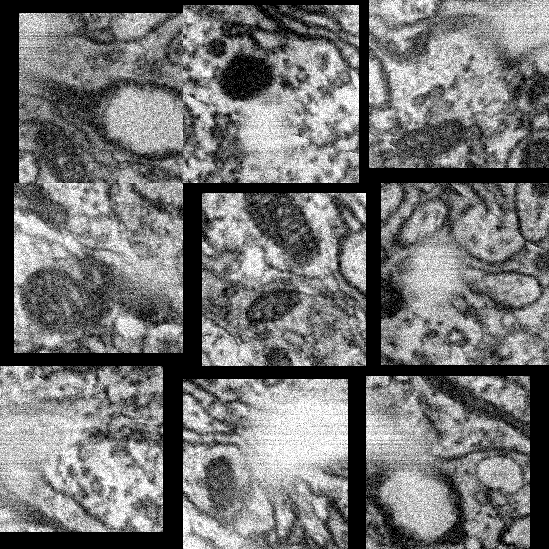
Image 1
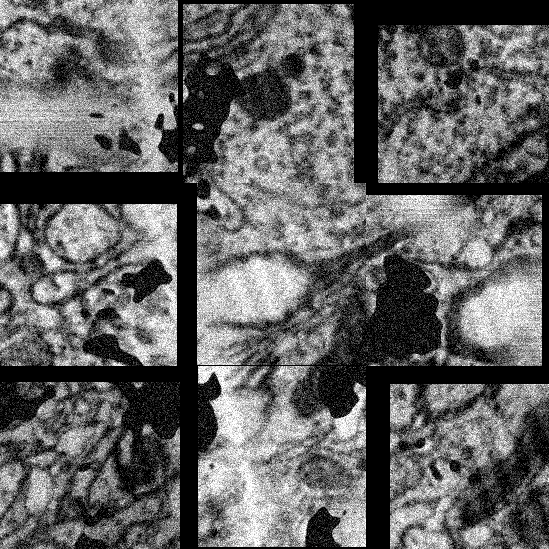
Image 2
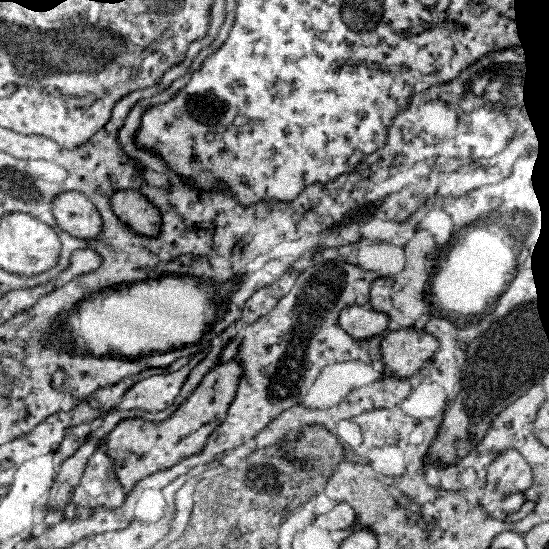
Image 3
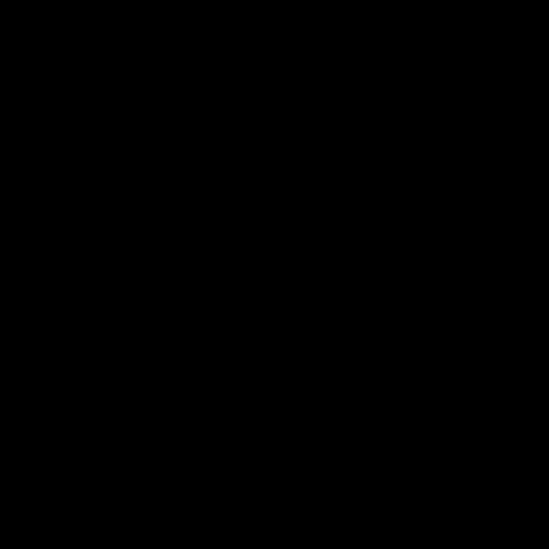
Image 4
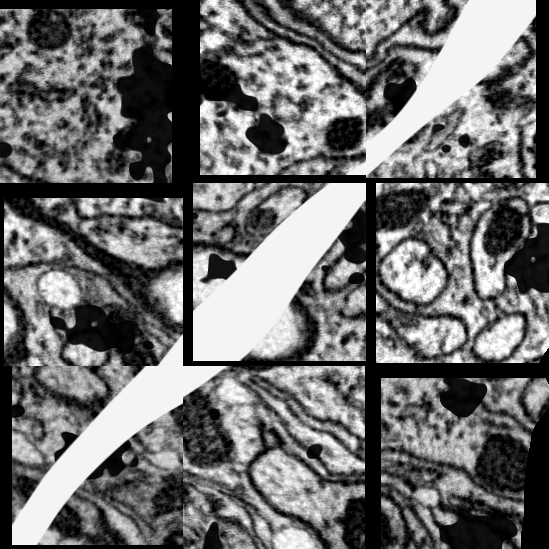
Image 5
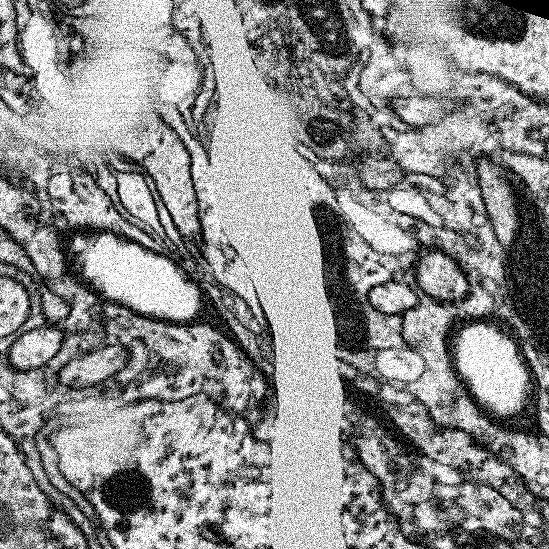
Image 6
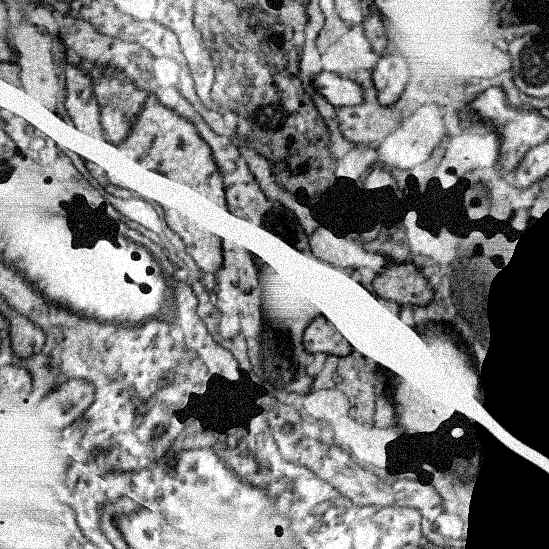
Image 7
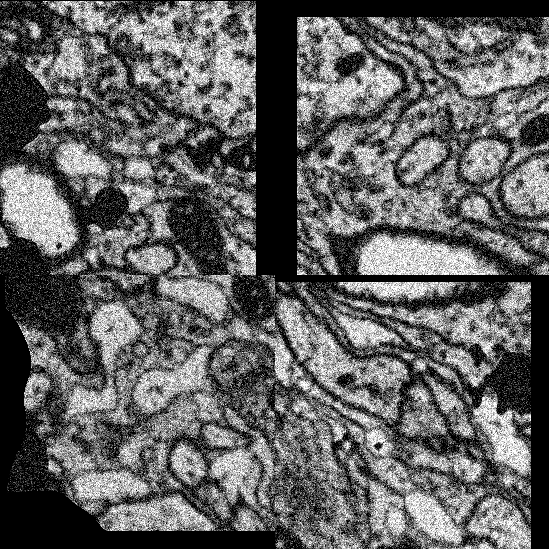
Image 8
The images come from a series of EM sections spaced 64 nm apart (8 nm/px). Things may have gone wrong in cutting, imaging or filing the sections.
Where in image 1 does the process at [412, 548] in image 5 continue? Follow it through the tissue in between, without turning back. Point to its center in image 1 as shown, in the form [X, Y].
[257, 519]

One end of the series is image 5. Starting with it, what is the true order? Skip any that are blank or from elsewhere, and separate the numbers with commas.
5, 1, 2, 6, 3, 8, 7

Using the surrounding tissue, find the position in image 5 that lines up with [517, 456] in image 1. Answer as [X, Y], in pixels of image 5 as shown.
[71, 264]

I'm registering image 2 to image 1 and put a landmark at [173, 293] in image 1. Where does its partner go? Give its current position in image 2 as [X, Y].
[430, 506]

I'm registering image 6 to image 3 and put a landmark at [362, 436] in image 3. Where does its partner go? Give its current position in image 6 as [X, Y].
[415, 195]

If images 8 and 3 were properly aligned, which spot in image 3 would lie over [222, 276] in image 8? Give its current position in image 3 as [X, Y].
[320, 353]

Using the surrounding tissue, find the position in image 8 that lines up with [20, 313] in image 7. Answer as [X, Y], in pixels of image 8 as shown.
[492, 223]

